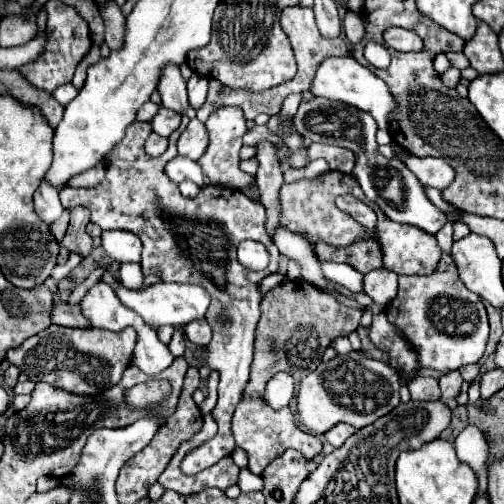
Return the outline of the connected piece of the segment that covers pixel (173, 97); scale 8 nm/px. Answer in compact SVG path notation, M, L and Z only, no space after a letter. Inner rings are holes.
M167 65L163 69L163 75L159 77L159 87L157 87L159 95L161 95L161 101L163 101L163 107L171 109L171 111L177 111L181 113L183 109L189 107L189 101L187 101L187 89L185 89L185 81L179 73L179 67L175 65Z

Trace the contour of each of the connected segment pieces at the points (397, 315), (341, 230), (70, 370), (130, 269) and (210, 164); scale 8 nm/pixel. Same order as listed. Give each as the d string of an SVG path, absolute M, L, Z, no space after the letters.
M443 255L433 275L399 277L399 293L389 303L389 321L397 325L413 343L419 353L421 365L437 369L441 373L477 363L485 353L489 337L485 305L479 295L463 285L449 255Z
M327 171L315 179L303 179L291 185L283 185L281 187L281 225L291 233L305 237L309 243L323 241L333 247L347 247L351 243L357 243L365 233L365 229L347 213L335 207L335 199L345 193L365 201L359 181L353 175L341 173L341 171Z
M51 325L37 337L27 339L21 347L7 351L7 359L31 381L45 381L53 387L77 395L95 395L121 381L125 367L131 363L136 339L137 334L133 327L113 333L99 329L71 329Z
M122 263L119 269L119 280L129 289L138 289L142 286L144 276L139 263Z
M221 107L209 115L205 121L207 131L209 131L209 147L205 155L199 159L199 165L203 167L205 175L209 177L211 185L221 185L221 187L231 187L231 189L249 189L255 185L253 175L247 175L239 169L239 149L241 149L241 139L247 131L247 119L239 107Z

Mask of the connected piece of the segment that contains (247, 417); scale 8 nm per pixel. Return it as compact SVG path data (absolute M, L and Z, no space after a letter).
M245 397L237 405L235 415L233 415L233 437L237 441L237 447L241 447L249 455L249 471L259 477L263 475L267 463L271 463L279 455L283 455L283 451L287 451L287 449L299 451L307 461L315 459L323 449L323 443L317 435L303 433L303 429L297 427L297 419L291 409L281 409L281 411L267 409L263 399Z

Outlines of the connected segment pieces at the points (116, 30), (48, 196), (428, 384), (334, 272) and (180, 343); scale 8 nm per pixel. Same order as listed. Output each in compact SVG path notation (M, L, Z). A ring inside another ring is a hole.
M107 1L101 9L101 17L105 21L105 43L111 51L123 47L123 33L125 33L125 17L115 1Z
M43 179L41 181L41 185L39 185L39 189L35 191L35 211L37 211L37 215L45 221L45 223L53 223L59 215L61 215L61 211L63 211L63 207L61 207L61 201L59 201L59 193L57 193L57 189L55 187L51 187L51 183L47 183L47 179Z
M415 377L407 383L413 401L437 401L441 397L437 379L433 377Z
M329 261L329 263L321 263L321 269L327 279L343 285L351 293L363 293L363 275L355 271L351 265Z
M175 329L175 335L173 335L171 343L169 343L169 351L171 351L171 355L173 355L173 357L183 357L185 347L187 347L187 343L185 343L183 333L181 333L179 329Z

